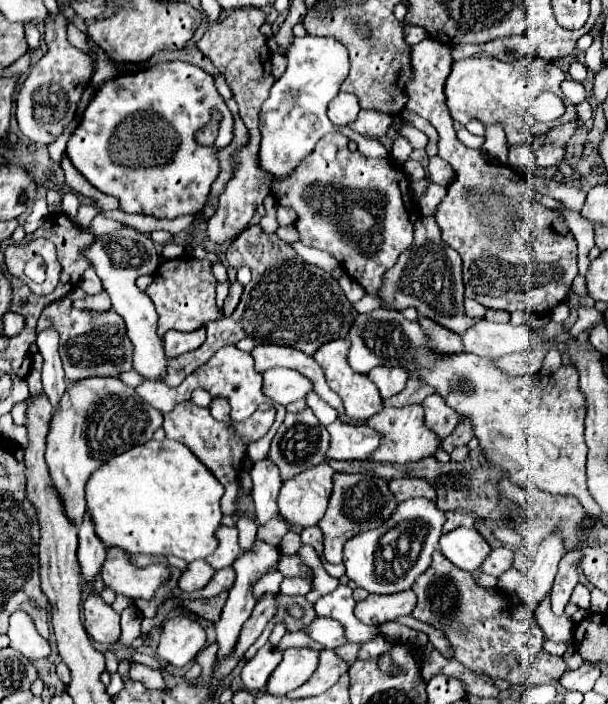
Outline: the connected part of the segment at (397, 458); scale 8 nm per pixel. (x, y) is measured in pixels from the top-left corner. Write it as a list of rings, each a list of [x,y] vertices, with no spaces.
[[[406,406],[406,408],[384,408],[380,414],[370,418],[366,424],[372,430],[378,430],[382,434],[382,442],[374,454],[370,454],[368,460],[372,462],[384,462],[384,464],[410,464],[410,462],[420,462],[422,458],[432,456],[438,450],[438,438],[432,434],[432,430],[426,428],[424,424],[424,414],[422,406]]]

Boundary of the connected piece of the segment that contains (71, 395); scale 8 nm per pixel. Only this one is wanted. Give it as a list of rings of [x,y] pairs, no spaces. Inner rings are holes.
[[[86,378],[68,384],[64,396],[58,402],[58,408],[52,414],[50,428],[46,434],[46,464],[50,468],[50,476],[54,480],[54,486],[60,492],[60,498],[64,502],[64,510],[70,516],[72,522],[82,520],[84,516],[84,486],[90,478],[90,474],[100,468],[108,458],[114,458],[132,446],[144,444],[152,438],[152,434],[162,426],[162,412],[154,410],[148,402],[142,402],[138,398],[136,390],[132,386],[126,386],[118,378]]]

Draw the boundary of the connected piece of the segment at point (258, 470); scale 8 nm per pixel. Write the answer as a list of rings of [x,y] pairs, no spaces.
[[[270,460],[256,462],[252,468],[252,482],[254,482],[252,498],[256,504],[258,524],[264,524],[278,514],[276,498],[278,498],[280,486],[282,486],[278,466],[274,466]]]

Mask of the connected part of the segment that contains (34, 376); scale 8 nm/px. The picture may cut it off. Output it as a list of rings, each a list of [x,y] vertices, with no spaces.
[[[30,370],[30,374],[26,377],[26,381],[29,386],[29,392],[32,397],[38,395],[43,390],[42,381],[41,381],[41,373],[37,370]]]

